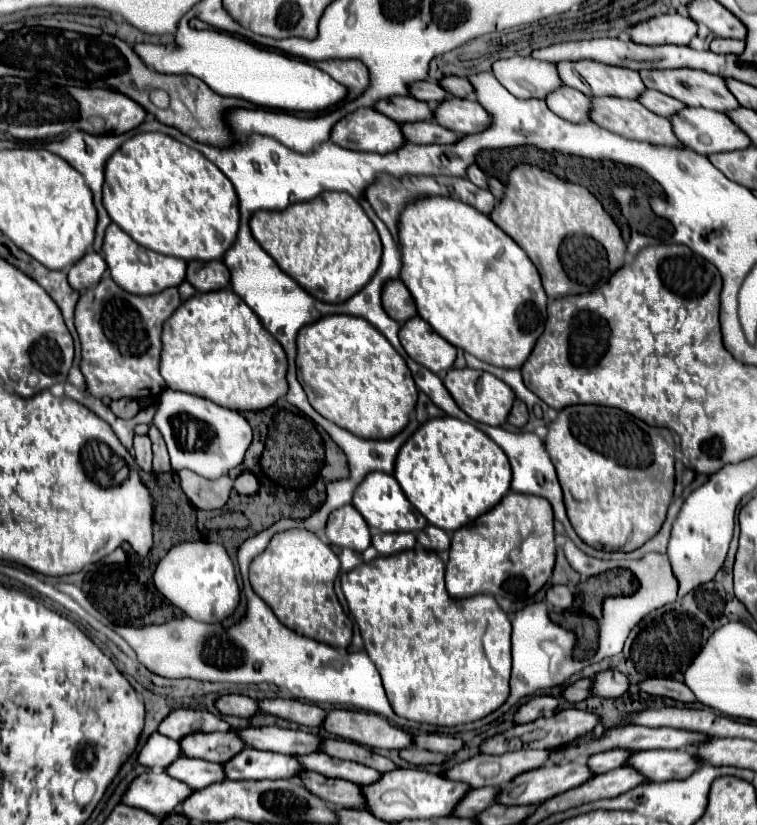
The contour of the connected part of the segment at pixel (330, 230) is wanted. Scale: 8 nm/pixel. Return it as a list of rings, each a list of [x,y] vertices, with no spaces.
[[[322,192],[314,200],[296,202],[280,212],[254,212],[248,226],[276,264],[320,302],[348,300],[380,264],[378,232],[360,204],[346,192]]]

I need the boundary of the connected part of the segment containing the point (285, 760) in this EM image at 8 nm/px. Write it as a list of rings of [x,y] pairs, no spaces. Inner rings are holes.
[[[244,748],[224,764],[226,778],[230,780],[278,780],[278,778],[294,778],[302,766],[294,756],[262,752],[256,748]]]

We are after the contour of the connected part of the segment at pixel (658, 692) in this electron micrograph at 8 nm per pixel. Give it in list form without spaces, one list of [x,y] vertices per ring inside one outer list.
[[[646,678],[646,680],[638,682],[638,688],[648,694],[654,694],[654,696],[668,696],[668,698],[680,700],[684,704],[696,702],[694,694],[690,692],[690,688],[684,682],[676,682],[670,678]]]

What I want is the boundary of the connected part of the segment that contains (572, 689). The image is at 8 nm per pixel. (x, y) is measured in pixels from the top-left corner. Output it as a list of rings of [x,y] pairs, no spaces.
[[[580,678],[578,682],[564,688],[564,692],[562,692],[562,698],[566,702],[572,702],[572,704],[576,704],[588,696],[590,696],[590,680],[586,680],[586,678]]]

